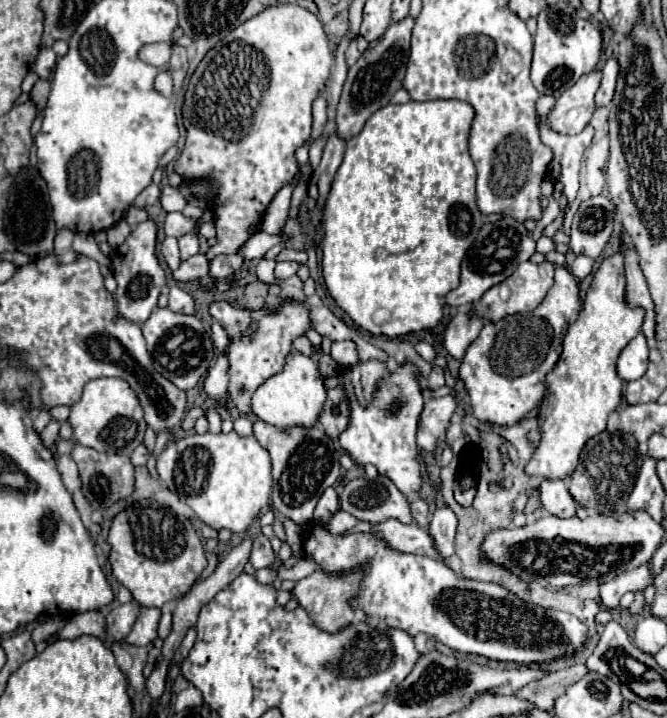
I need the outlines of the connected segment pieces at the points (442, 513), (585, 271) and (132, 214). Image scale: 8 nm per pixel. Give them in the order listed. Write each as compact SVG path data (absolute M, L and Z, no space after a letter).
M445 505L437 507L435 513L431 515L429 523L429 533L435 541L435 547L439 549L439 557L449 563L449 557L455 553L453 551L453 541L455 541L455 529L457 529L457 515Z
M577 257L575 261L573 261L573 265L571 265L571 273L575 275L575 277L579 277L579 279L583 279L583 277L587 277L589 273L591 273L591 269L593 269L593 259L591 257Z
M131 206L128 208L123 219L127 219L131 225L135 225L135 223L146 221L148 219L148 215L144 209Z

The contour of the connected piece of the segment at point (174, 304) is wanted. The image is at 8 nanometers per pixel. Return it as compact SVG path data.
M179 287L169 289L169 309L183 315L193 315L193 299L187 291Z

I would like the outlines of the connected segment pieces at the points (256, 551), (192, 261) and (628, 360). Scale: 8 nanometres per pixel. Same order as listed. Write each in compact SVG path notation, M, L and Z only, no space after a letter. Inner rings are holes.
M259 535L259 537L253 541L253 551L251 551L249 563L253 565L253 569L271 567L271 563L273 563L273 549L271 549L271 543L269 543L267 537Z
M197 253L189 257L187 261L181 263L177 271L173 271L173 277L177 281L193 281L193 279L203 279L209 275L209 259L205 253Z
M639 333L627 343L617 361L617 373L623 381L635 381L647 371L647 339Z

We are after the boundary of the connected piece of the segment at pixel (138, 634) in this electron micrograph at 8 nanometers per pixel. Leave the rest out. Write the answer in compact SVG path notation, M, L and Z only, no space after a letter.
M141 607L141 615L135 621L131 633L121 641L121 645L149 645L157 639L157 625L161 619L161 609Z

